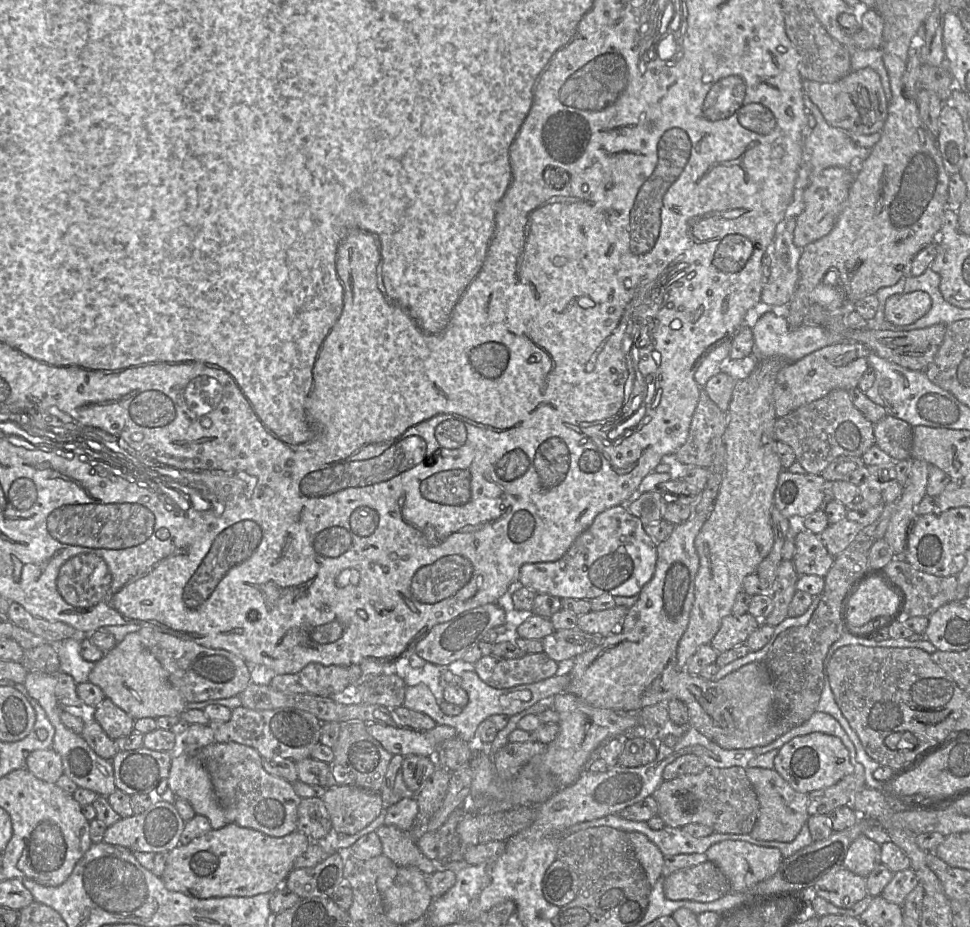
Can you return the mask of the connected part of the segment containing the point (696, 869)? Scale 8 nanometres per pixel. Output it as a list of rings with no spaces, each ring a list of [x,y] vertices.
[[[709,860],[669,874],[663,885],[670,900],[711,902],[732,891],[726,876]]]

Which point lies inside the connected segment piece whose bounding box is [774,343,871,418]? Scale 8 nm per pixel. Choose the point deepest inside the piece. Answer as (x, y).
(840, 366)

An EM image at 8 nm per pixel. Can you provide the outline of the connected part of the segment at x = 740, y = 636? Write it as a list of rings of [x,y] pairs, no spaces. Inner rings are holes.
[[[749,613],[730,614],[722,619],[721,625],[710,645],[718,652],[732,649],[740,644],[746,644],[749,635],[762,623],[762,620]]]

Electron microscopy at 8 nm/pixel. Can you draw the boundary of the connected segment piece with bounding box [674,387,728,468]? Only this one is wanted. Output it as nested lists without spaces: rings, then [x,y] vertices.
[[[701,387],[689,436],[675,457],[683,464],[707,468],[723,444],[727,423],[727,412],[722,411]]]

